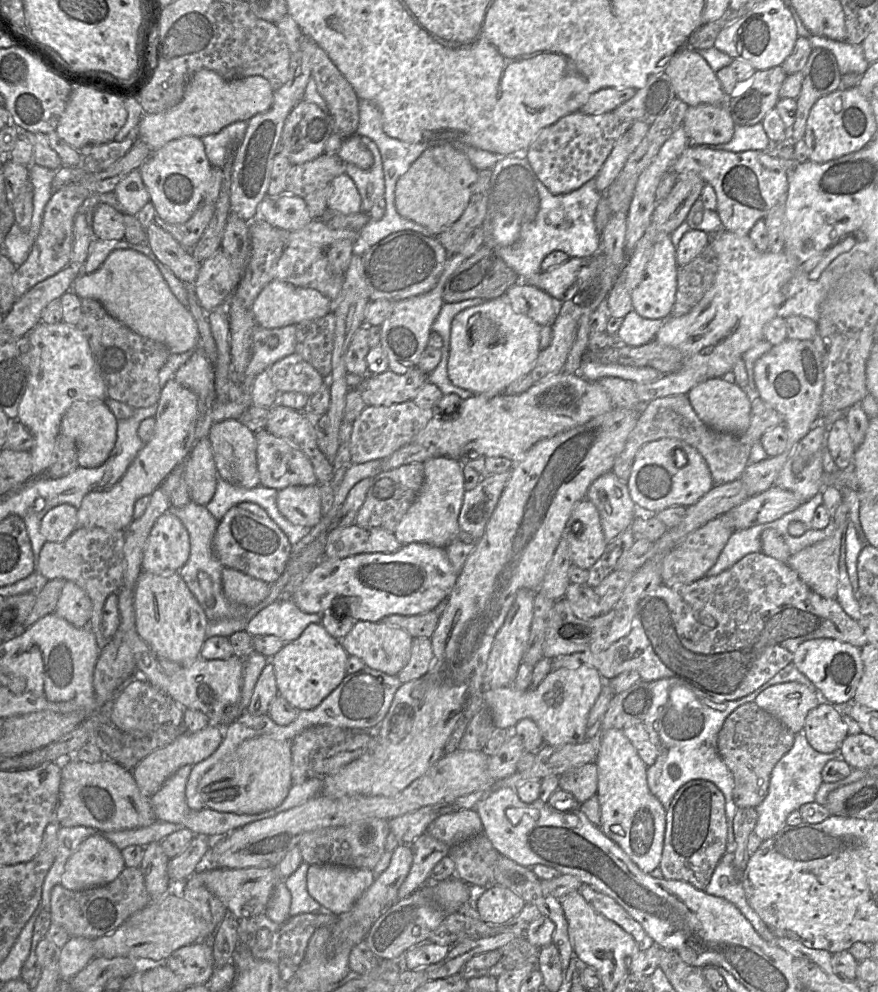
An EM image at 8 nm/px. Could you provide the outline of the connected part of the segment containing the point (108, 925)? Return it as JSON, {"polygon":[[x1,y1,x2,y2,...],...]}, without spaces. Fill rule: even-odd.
{"polygon":[[124,867,121,873,111,882,72,891,60,883,51,890,50,915,51,923,62,926,70,937,94,939,112,933,131,915,150,903,150,896,140,867]]}

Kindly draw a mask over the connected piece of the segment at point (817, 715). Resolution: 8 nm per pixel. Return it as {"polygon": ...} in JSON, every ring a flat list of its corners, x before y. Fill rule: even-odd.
{"polygon":[[825,700,808,712,802,731,810,746,820,753,839,750,849,734,840,710]]}

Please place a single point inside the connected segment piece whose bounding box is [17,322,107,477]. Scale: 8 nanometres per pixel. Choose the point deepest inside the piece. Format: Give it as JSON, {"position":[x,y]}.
{"position":[62,370]}

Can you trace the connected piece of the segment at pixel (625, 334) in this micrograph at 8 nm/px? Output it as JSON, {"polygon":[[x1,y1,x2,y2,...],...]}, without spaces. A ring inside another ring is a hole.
{"polygon":[[635,310,630,311,622,321,616,337,622,344,641,346,655,340,659,329,667,319,648,319]]}

